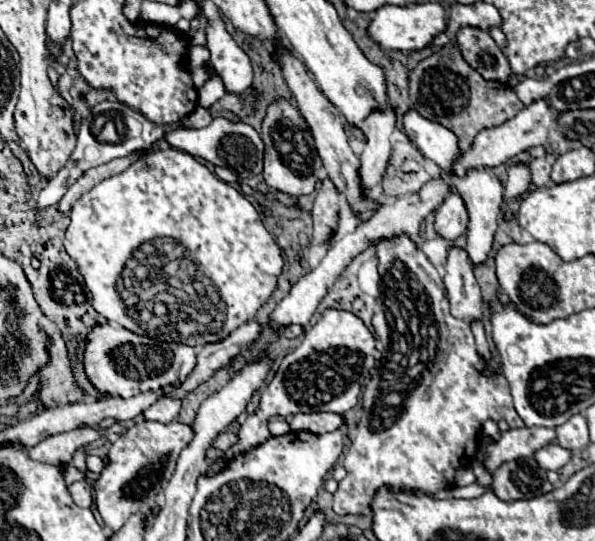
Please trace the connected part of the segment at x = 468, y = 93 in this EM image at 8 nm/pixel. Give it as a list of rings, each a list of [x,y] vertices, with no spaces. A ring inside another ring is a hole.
[[[446,45],[442,47],[440,55],[436,51],[428,59],[420,61],[410,71],[408,87],[412,107],[422,113],[422,117],[450,129],[458,137],[458,147],[462,151],[470,149],[472,139],[478,131],[498,127],[502,125],[502,121],[508,121],[510,117],[514,117],[514,113],[524,109],[522,101],[516,97],[510,85],[486,81],[478,71],[466,65],[460,49],[454,45]]]

